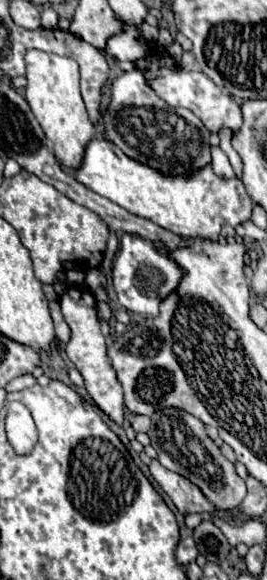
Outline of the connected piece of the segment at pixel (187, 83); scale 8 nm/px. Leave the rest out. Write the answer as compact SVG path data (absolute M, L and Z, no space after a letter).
M148 47L146 55L136 59L136 61L120 61L116 57L110 57L114 61L116 67L120 67L122 71L126 69L138 69L144 73L148 85L154 89L154 93L162 99L166 99L170 105L176 105L176 107L184 107L188 111L192 111L204 125L210 133L218 133L220 129L230 129L230 135L234 137L240 127L242 127L242 111L240 111L240 105L228 95L224 93L220 87L216 87L212 83L212 79L208 79L202 71L198 69L192 69L192 71L174 71L174 69L168 69L164 65L164 53L156 51L154 47Z

